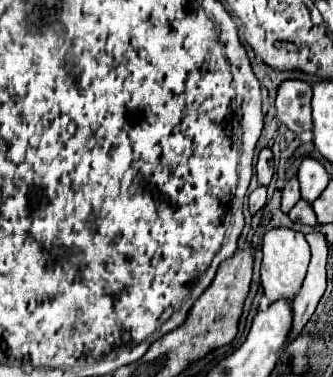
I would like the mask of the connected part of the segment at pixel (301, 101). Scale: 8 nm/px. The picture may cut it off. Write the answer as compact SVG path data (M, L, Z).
M284 81L278 89L276 111L280 123L284 123L296 135L312 131L312 87L304 81Z

